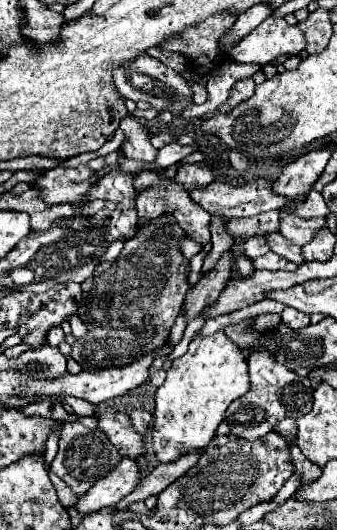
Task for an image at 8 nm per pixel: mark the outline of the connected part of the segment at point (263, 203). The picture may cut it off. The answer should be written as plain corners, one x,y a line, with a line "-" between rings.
256,179
244,187
234,187
222,181
214,181
206,187
192,187
190,199
204,207
210,215
222,217
252,217
262,211
280,209
288,201
272,191
272,183

